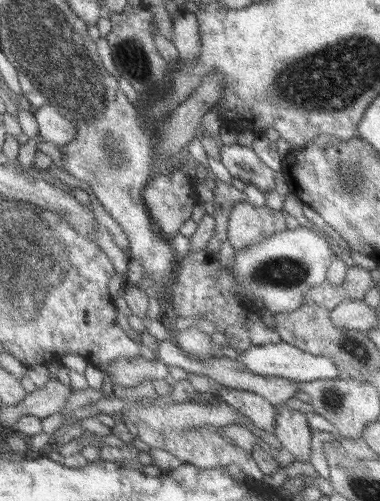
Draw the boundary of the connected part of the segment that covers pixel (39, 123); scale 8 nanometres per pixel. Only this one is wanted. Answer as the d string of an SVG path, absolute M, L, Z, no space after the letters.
M39 106L33 116L40 140L61 147L74 138L74 125L67 121L64 115L60 115L54 107Z

